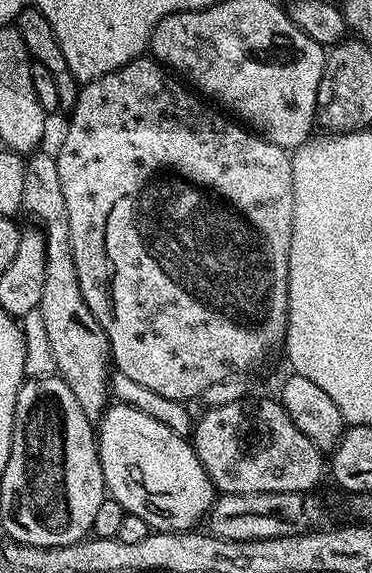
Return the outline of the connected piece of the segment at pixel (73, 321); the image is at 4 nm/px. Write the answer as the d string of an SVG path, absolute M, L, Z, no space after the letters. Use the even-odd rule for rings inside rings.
M37 152L25 161L26 185L22 200L24 210L37 218L39 229L44 232L46 240L46 284L42 288L40 312L46 324L47 339L50 340L54 354L55 373L74 392L74 400L82 408L82 412L90 420L98 420L110 405L110 351L108 337L98 324L94 312L86 304L82 296L82 288L78 284L78 276L74 268L74 252L70 248L70 216L66 216L66 196L62 196L62 180L58 180L58 164L51 153Z

